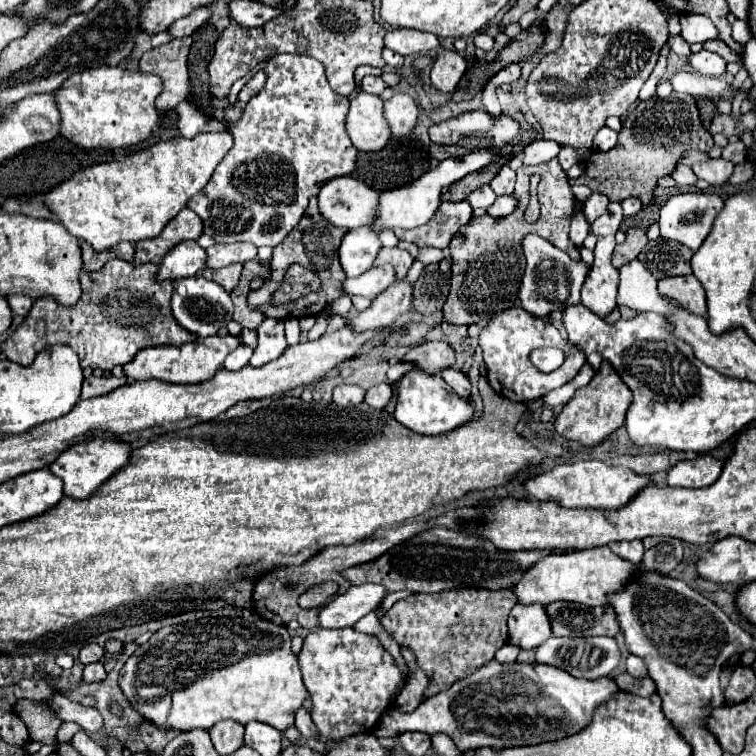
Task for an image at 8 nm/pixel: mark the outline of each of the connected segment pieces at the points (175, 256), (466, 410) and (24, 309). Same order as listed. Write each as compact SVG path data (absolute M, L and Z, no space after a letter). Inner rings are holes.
M185 241L179 243L177 247L173 247L173 251L169 251L163 261L159 263L159 271L155 275L157 281L175 281L181 277L191 277L197 271L205 269L205 249L201 249L197 245L197 241Z
M421 369L409 371L397 385L397 407L395 407L395 419L405 425L407 429L421 433L421 435L443 435L449 433L473 417L473 407L469 401L461 399L451 387L441 379L441 375L429 375Z
M9 295L7 301L11 305L11 311L15 315L21 315L21 317L25 317L33 305L33 299L29 299L27 295Z

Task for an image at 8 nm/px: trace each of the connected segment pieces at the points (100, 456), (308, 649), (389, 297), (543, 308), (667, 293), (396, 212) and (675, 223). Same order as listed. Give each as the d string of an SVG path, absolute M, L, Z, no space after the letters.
M91 439L85 443L77 443L63 451L55 463L49 465L49 471L63 479L65 495L73 499L87 499L101 483L105 483L113 473L117 473L129 461L131 449L127 443L117 439Z
M315 629L305 637L301 655L297 655L303 673L303 683L313 701L311 719L317 727L315 741L319 743L339 743L341 739L357 733L371 733L377 727L381 715L393 707L393 697L403 681L411 677L411 669L405 671L395 663L391 653L379 643L377 637L359 633L355 629Z
M403 281L393 283L385 293L381 293L369 309L357 313L349 325L357 333L361 331L371 331L371 329L385 329L391 327L395 321L401 319L403 313L411 309L411 295L413 295L413 285Z
M531 233L523 239L523 253L527 259L527 267L519 289L519 299L525 311L529 311L535 317L545 317L553 311L561 311L567 305L579 303L579 291L589 273L589 267L583 261L571 261L571 257L565 251L553 247L547 239L541 239L539 235Z
M693 275L661 279L659 281L659 293L661 293L661 297L677 303L679 307L691 311L693 315L699 315L699 317L707 315L705 291Z
M473 149L473 151L467 151L463 157L449 157L449 159L441 161L437 167L429 169L423 177L419 177L411 185L379 193L379 207L377 207L375 221L371 223L371 231L379 233L383 229L397 229L397 227L399 229L415 229L419 225L425 225L435 215L435 211L437 211L439 203L441 203L439 195L441 195L441 187L443 185L451 185L453 181L463 179L465 175L483 169L485 165L489 165L491 161L495 161L499 155L501 155L501 151Z
M691 191L691 193L677 193L671 195L669 201L661 207L661 237L663 239L673 239L691 251L697 251L705 237L709 235L715 217L723 209L723 199L715 193L701 193L701 191Z

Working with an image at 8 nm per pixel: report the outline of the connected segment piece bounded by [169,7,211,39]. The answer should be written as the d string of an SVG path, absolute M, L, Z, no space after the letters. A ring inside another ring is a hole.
M199 7L199 9L195 9L191 15L177 19L177 21L169 27L169 35L175 37L175 39L187 37L187 35L191 35L193 31L197 31L203 23L207 23L209 17L211 17L209 7Z

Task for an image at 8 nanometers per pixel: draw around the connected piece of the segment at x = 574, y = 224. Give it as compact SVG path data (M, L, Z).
M577 209L575 215L573 215L573 219L571 219L571 241L579 247L579 245L583 245L583 241L585 241L587 235L589 235L589 225L585 223L583 211Z

